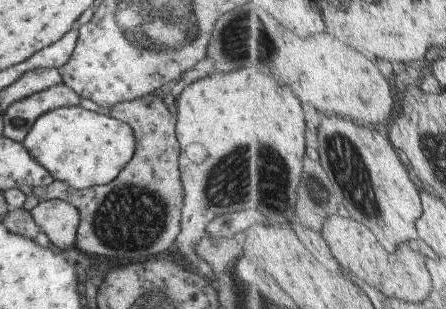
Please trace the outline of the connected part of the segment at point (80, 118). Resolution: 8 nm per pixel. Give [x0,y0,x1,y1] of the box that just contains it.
[22,105,136,190]

